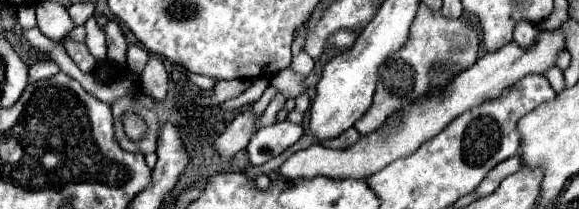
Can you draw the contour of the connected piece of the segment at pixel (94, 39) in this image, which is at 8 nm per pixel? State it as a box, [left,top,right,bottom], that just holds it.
[85,16,107,60]

